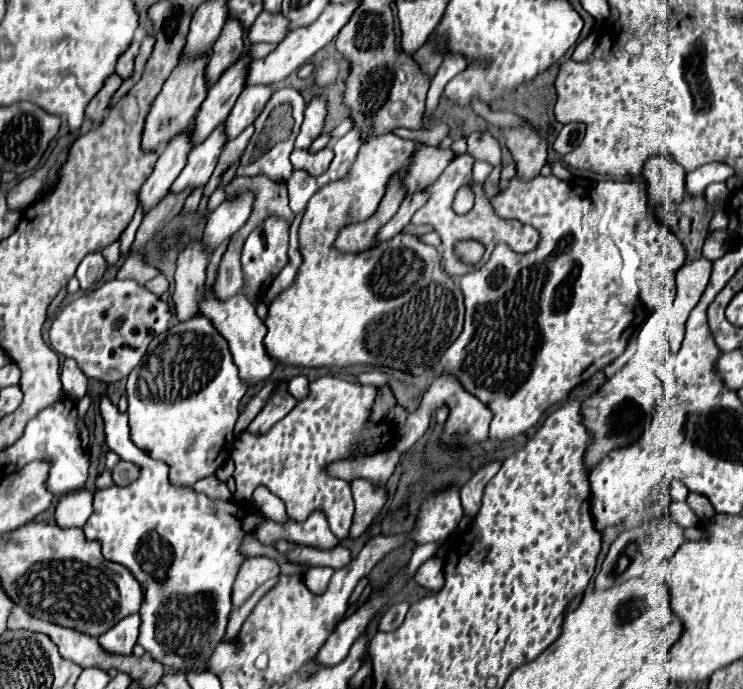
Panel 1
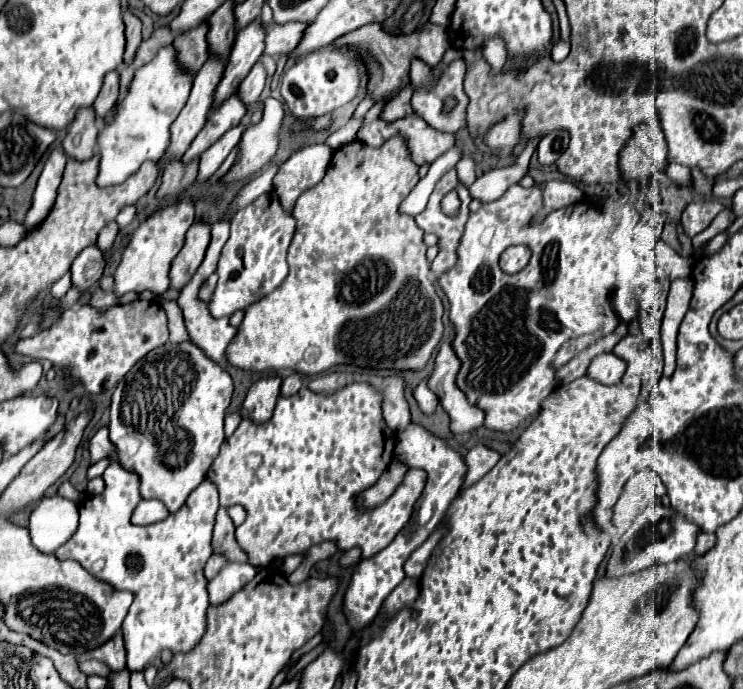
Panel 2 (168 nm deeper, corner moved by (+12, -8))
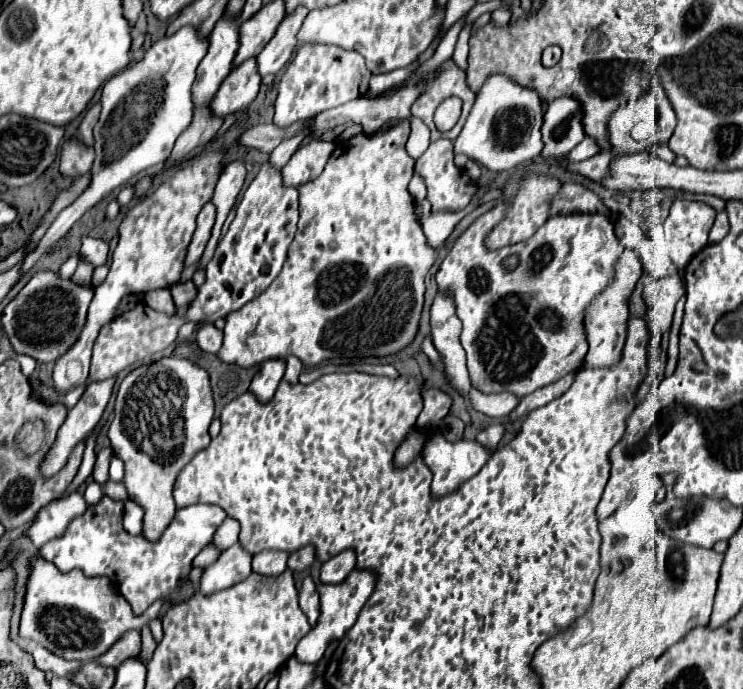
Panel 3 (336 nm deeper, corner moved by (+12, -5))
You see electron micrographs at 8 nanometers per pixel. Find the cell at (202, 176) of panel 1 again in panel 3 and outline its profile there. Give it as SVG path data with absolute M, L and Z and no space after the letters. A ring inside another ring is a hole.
M248 59L224 79L216 97L212 99L212 115L226 119L238 111L250 107L260 89L260 75L256 73L256 61Z

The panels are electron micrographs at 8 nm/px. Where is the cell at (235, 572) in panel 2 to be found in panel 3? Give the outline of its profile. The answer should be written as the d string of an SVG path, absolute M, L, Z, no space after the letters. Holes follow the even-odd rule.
M236 543L230 549L226 549L216 559L216 563L204 569L204 575L200 579L200 593L202 593L202 581L204 581L204 593L210 595L244 581L250 573L252 573L252 555L246 553Z

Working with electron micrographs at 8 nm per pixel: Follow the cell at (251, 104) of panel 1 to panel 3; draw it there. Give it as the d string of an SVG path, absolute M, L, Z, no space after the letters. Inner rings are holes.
M296 9L296 13L284 17L284 21L278 25L276 35L268 41L268 45L256 57L260 77L264 77L268 73L278 73L286 65L286 61L292 57L292 51L298 45L296 33L298 33L306 13L308 13L306 9Z

